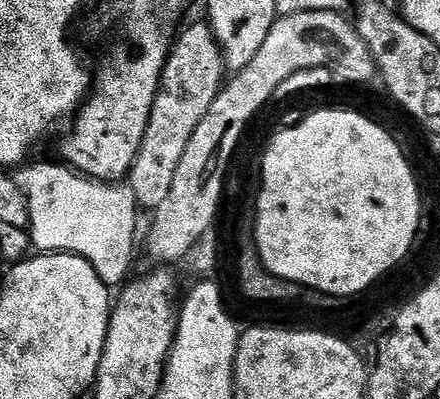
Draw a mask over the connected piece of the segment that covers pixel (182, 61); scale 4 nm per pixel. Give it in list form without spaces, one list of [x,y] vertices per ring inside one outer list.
[[[204,20],[197,21],[194,25],[187,26],[178,35],[177,41],[175,37],[169,58],[163,67],[147,129],[143,131],[139,153],[135,155],[127,178],[127,183],[142,210],[157,209],[167,196],[167,191],[171,191],[171,182],[179,168],[179,159],[183,159],[183,151],[187,148],[187,143],[191,143],[195,127],[199,127],[199,123],[203,123],[203,115],[211,111],[211,103],[215,103],[226,79],[225,60],[208,23]]]

